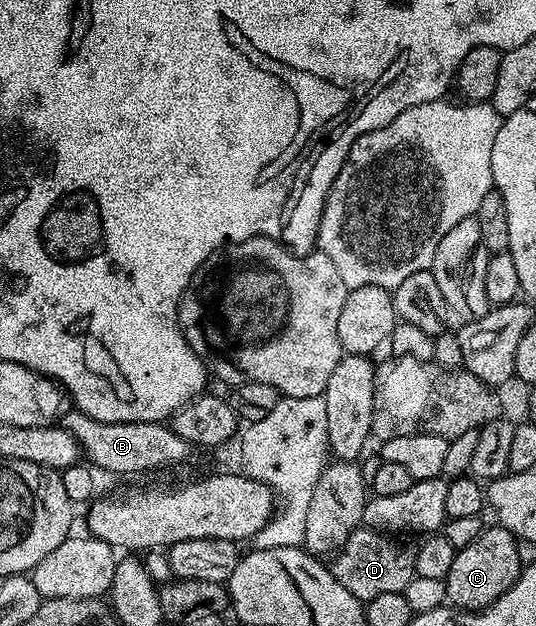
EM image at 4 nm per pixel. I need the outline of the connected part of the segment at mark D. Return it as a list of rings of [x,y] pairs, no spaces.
[[[366,526],[356,528],[353,534],[349,534],[345,546],[334,553],[329,564],[331,573],[335,575],[337,582],[341,582],[341,586],[345,586],[349,590],[349,594],[353,594],[357,599],[364,602],[377,598],[377,594],[402,592],[408,582],[416,576],[415,552],[412,549],[402,548],[395,540],[398,539],[382,532],[375,532],[372,528]]]

